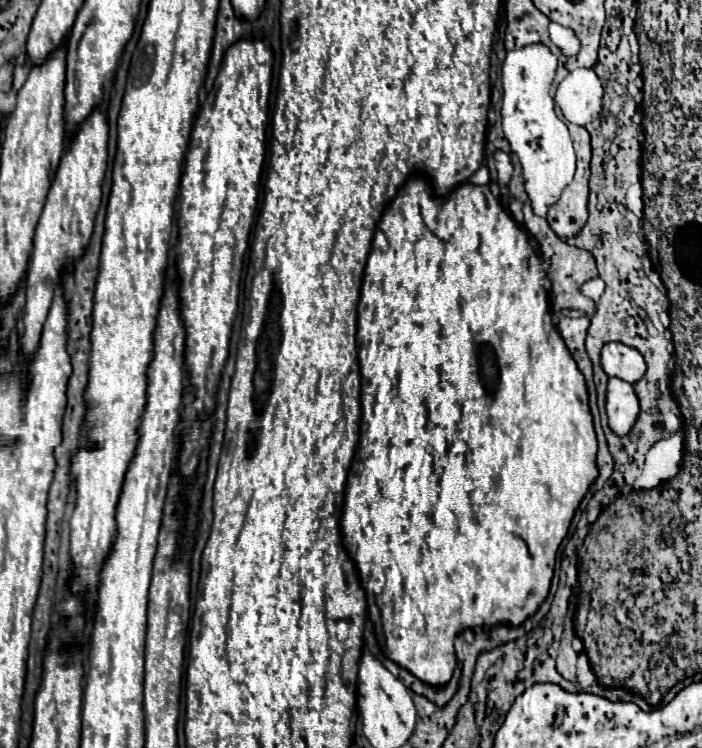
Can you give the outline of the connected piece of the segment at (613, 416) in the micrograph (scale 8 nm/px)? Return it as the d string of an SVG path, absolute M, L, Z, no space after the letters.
M610 378L606 414L608 414L608 424L614 430L614 434L618 436L628 434L638 418L638 412L640 412L640 406L638 406L638 398L634 394L632 384L620 378Z

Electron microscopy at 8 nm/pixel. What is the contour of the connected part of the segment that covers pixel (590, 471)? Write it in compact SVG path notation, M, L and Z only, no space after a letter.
M412 176L398 192L398 196L388 204L386 212L382 214L382 220L378 222L376 228L376 236L374 236L374 244L372 244L372 252L366 264L366 272L364 272L364 282L362 282L362 292L360 292L360 304L358 304L358 362L360 362L360 376L362 376L362 390L360 390L360 408L362 408L362 420L360 420L360 440L358 440L358 448L354 452L354 460L350 466L350 476L346 480L346 492L344 492L344 510L342 510L342 540L344 540L344 548L350 554L350 558L356 564L362 588L366 592L366 602L368 602L368 614L370 620L374 624L376 630L376 638L380 640L380 648L382 654L386 658L390 658L394 664L398 664L400 668L408 670L410 674L414 674L418 680L422 680L428 686L446 686L454 674L454 668L458 664L456 660L456 650L454 650L454 640L460 632L464 632L466 628L482 628L482 626L500 626L500 624L508 624L512 628L522 626L522 622L536 614L540 604L546 600L552 578L554 578L554 566L556 566L556 552L562 544L562 540L568 534L570 522L574 518L574 512L580 506L580 500L584 498L584 494L588 492L590 484L598 478L598 466L596 466L596 452L598 452L598 440L596 440L596 432L594 432L594 424L592 424L592 414L590 414L590 406L588 406L588 388L584 382L582 372L578 370L576 360L572 358L570 350L566 348L564 338L560 336L560 332L556 330L552 316L550 316L550 304L548 304L548 290L546 290L546 264L542 260L542 256L538 256L538 244L514 222L514 218L508 214L508 210L492 196L488 186L474 186L470 182L462 184L460 188L456 188L450 198L442 200L438 196L434 196L434 192L430 190L428 182L422 176Z

